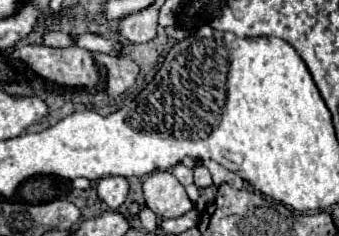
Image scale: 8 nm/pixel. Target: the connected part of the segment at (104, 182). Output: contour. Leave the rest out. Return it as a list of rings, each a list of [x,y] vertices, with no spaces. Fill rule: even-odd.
[[[108,176],[98,182],[98,198],[108,210],[118,210],[128,196],[128,180],[122,176]]]

